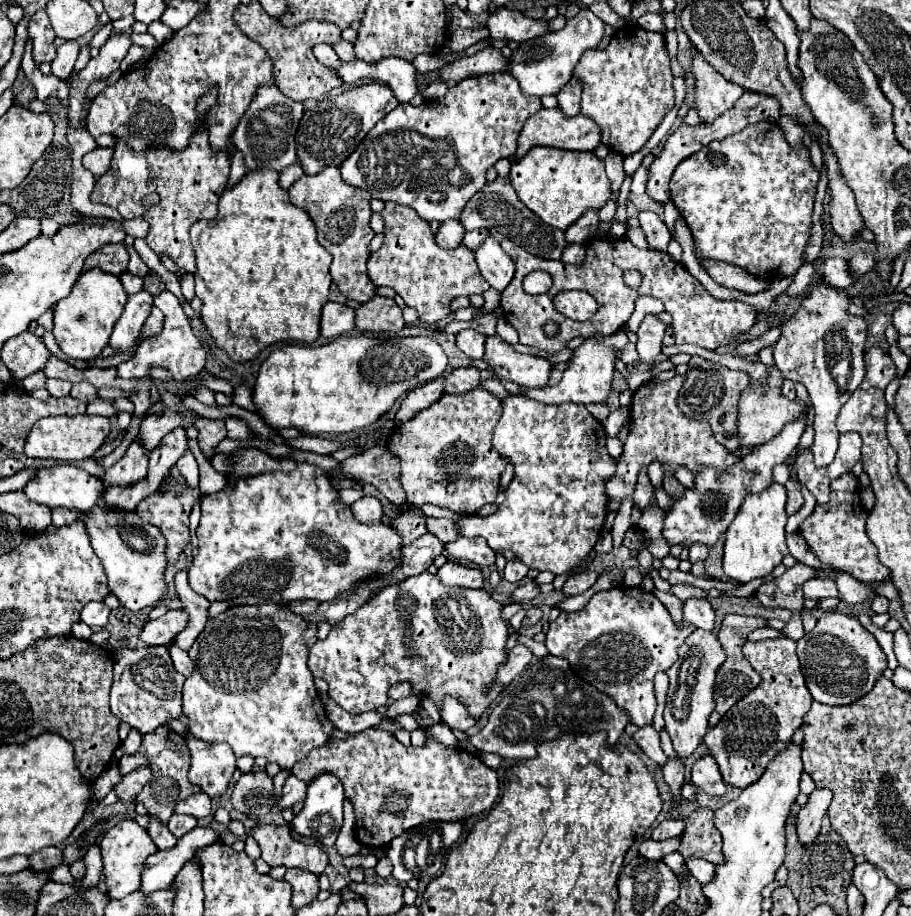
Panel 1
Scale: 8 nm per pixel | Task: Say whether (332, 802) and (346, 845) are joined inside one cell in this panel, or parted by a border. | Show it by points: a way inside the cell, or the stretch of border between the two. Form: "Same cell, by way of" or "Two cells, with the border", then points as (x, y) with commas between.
Two cells, with the border (335, 845), (337, 836), (339, 835), (339, 832), (341, 831), (344, 822), (344, 797)

